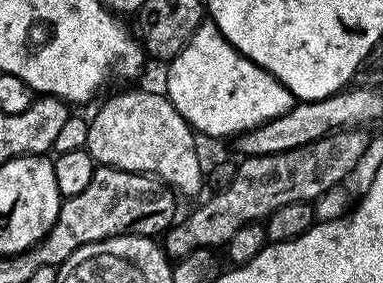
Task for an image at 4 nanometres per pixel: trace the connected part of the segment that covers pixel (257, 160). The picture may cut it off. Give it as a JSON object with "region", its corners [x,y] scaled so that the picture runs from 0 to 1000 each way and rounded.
{"region":[[[906,452],[901,459],[885,459],[877,466],[862,470],[859,481],[849,481],[846,488],[836,488],[825,502],[804,502],[804,516],[773,516],[762,530],[742,530],[731,544],[689,544],[687,551],[648,551],[640,555],[621,580],[621,611],[611,618],[606,629],[606,643],[590,664],[567,668],[556,686],[559,693],[548,693],[538,710],[530,714],[527,724],[520,728],[517,739],[509,742],[507,753],[499,756],[488,777],[467,774],[462,784],[444,795],[441,806],[433,809],[428,823],[428,845],[433,845],[433,862],[428,859],[428,887],[436,908],[444,912],[473,912],[488,905],[491,898],[501,898],[517,876],[546,876],[551,883],[569,883],[569,873],[598,866],[601,845],[606,841],[606,827],[616,827],[616,813],[627,813],[637,799],[648,799],[650,792],[666,784],[692,781],[695,767],[705,763],[721,742],[731,742],[731,728],[752,728],[752,714],[794,714],[796,721],[807,721],[812,714],[828,710],[828,693],[841,693],[851,675],[859,671],[869,650],[883,650],[893,633],[901,629],[903,618],[911,615],[914,604],[922,601],[924,590],[932,587],[935,576],[945,565],[945,548],[956,537],[956,477],[953,463],[930,456],[930,452]]]}

